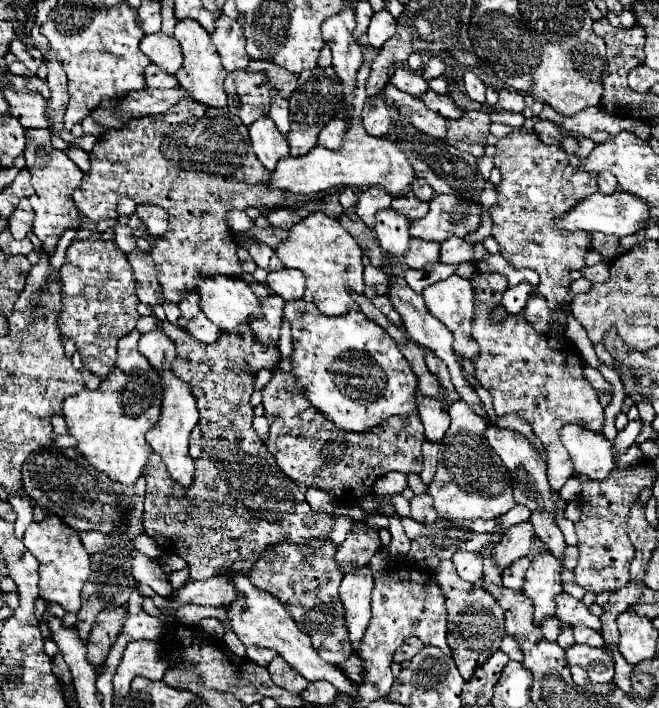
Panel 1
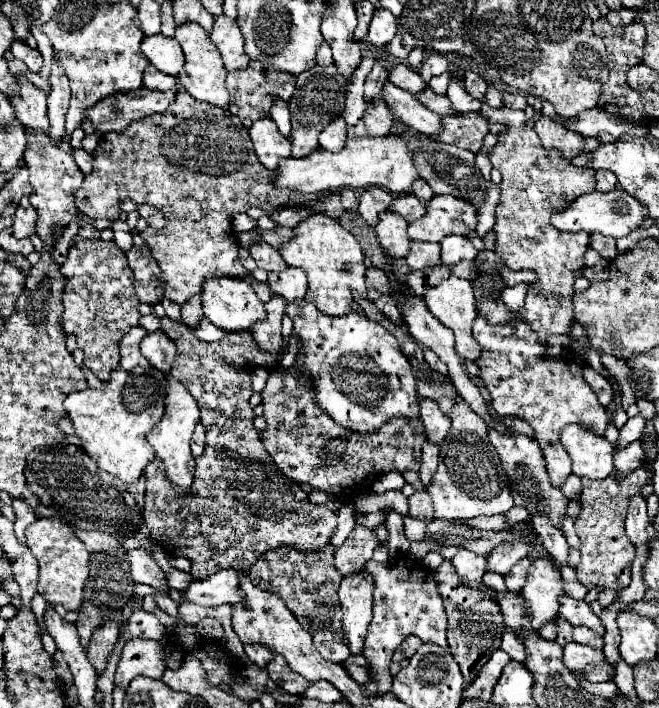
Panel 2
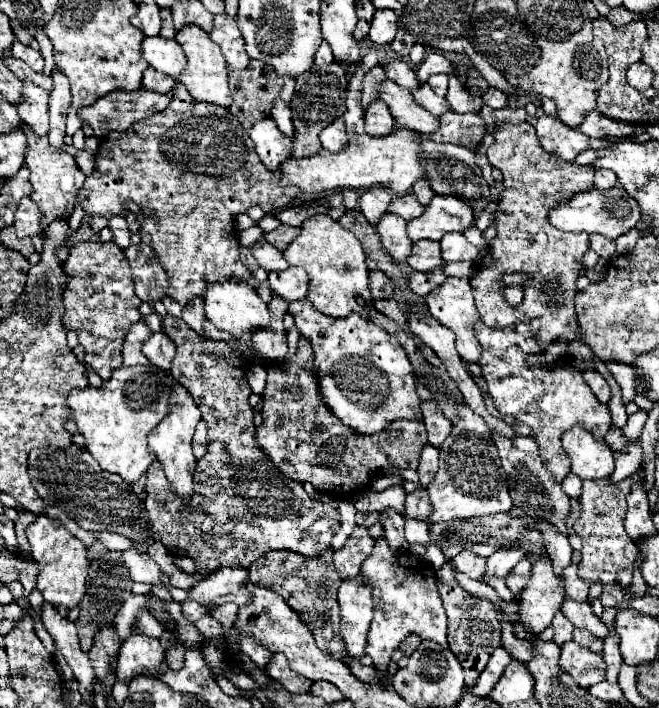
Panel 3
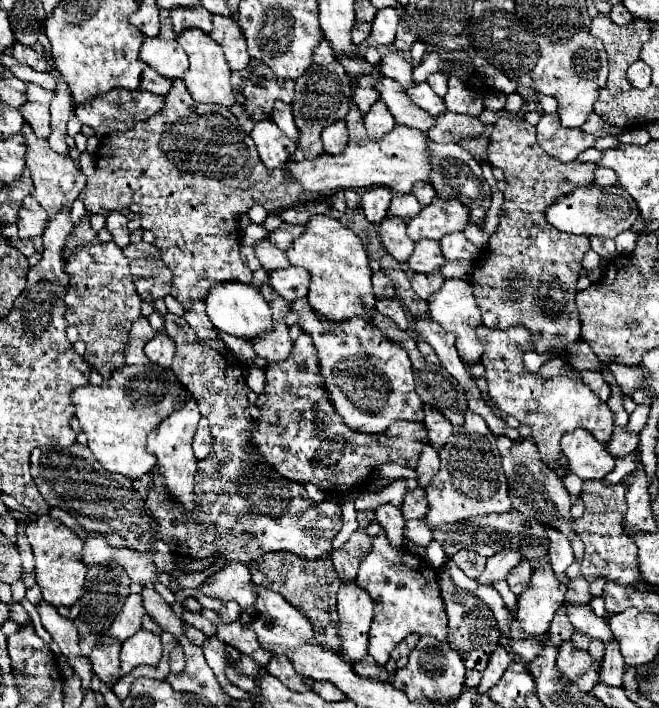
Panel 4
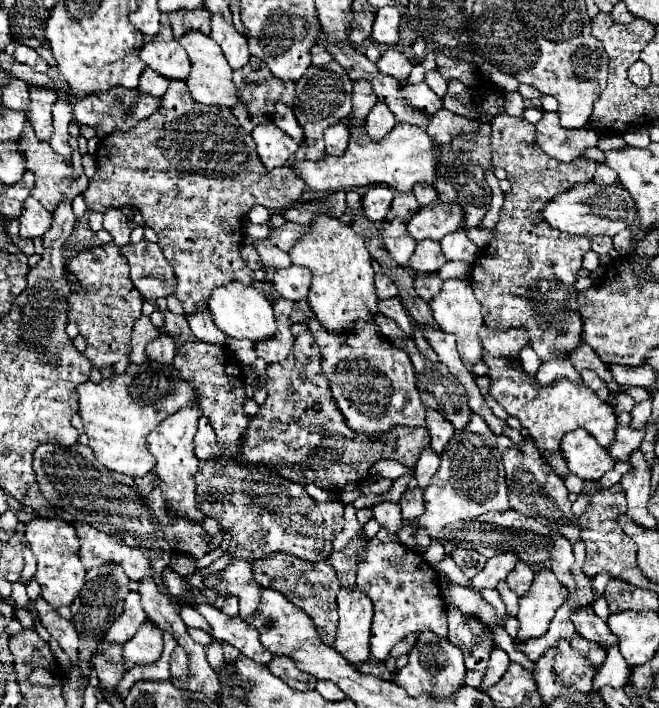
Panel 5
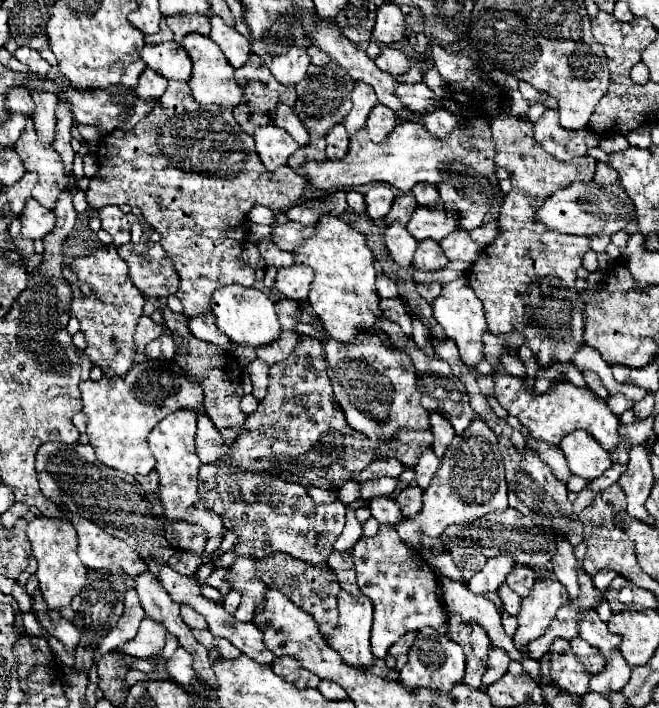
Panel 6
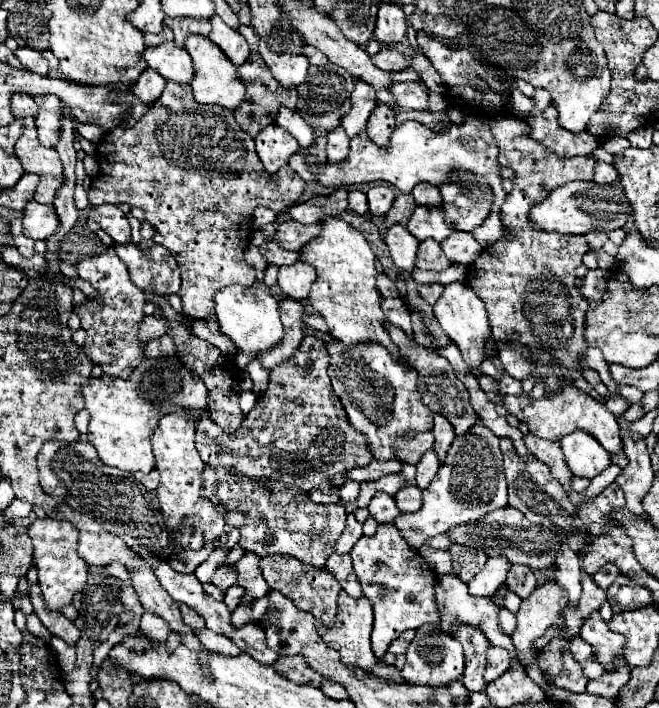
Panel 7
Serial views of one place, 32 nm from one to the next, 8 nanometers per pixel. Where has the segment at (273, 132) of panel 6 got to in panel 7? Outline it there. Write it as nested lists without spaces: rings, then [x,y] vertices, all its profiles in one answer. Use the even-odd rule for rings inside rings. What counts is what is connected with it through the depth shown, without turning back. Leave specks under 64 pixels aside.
[[[276,124],[262,128],[254,140],[256,140],[256,152],[258,152],[266,172],[270,172],[270,174],[274,174],[274,172],[278,172],[278,168],[286,166],[288,158],[300,148],[296,144],[296,140],[288,132],[284,132],[284,128],[280,128]]]

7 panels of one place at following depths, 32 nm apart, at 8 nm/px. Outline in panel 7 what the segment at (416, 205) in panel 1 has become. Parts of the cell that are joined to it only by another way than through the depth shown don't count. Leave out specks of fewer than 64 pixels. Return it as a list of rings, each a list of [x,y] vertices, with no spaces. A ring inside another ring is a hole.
[[[398,194],[398,198],[394,200],[388,216],[384,216],[386,228],[390,228],[392,224],[402,224],[402,226],[406,226],[406,222],[410,220],[414,208],[416,208],[416,202],[414,202],[412,194]]]

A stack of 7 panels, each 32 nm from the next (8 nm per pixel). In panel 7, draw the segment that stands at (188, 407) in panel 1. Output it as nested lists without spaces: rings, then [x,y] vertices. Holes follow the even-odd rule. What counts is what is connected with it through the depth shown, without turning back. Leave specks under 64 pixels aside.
[[[186,410],[172,412],[160,420],[156,430],[150,436],[152,452],[156,456],[156,470],[160,472],[160,484],[156,488],[158,502],[162,516],[170,528],[176,528],[180,524],[198,526],[204,530],[204,540],[216,540],[224,532],[224,516],[210,504],[206,498],[202,498],[202,468],[204,462],[200,460],[196,448],[194,448],[194,420],[192,414]]]

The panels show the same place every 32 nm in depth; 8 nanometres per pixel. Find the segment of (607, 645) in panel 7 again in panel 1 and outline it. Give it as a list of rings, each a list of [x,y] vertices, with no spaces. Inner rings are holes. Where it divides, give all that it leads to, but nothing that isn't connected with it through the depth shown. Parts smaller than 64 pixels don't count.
[[[566,592],[558,594],[554,600],[556,600],[556,616],[558,616],[564,624],[568,624],[568,626],[586,624],[586,626],[590,626],[590,628],[600,630],[600,618],[592,616],[592,614],[588,612],[588,608],[584,606],[584,602],[572,598],[572,596],[566,594]]]

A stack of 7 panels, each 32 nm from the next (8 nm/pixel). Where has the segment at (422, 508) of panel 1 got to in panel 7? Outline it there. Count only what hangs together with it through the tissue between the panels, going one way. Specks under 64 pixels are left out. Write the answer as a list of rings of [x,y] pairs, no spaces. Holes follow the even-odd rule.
[[[404,486],[396,492],[396,504],[400,512],[418,512],[422,508],[422,490],[418,486]]]

